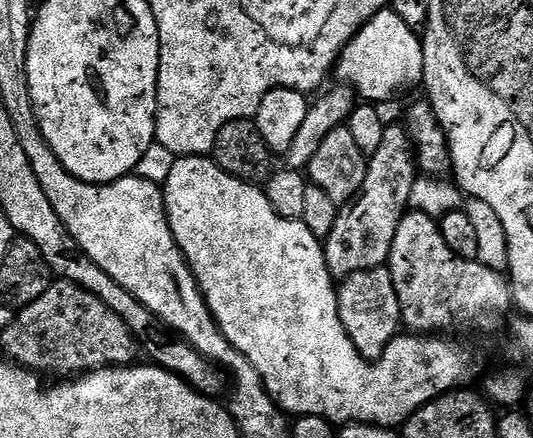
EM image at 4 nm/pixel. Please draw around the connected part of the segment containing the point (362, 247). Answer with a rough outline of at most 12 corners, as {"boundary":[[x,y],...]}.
{"boundary":[[389,124],[323,242],[333,278],[387,266],[418,176]]}

